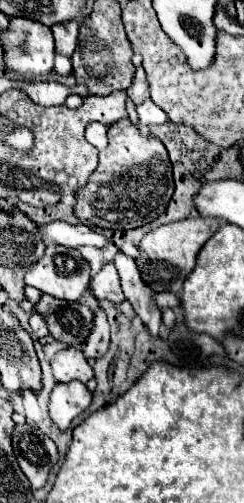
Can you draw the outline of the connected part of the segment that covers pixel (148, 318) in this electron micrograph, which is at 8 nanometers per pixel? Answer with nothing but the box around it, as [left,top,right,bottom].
[115,254,161,336]

